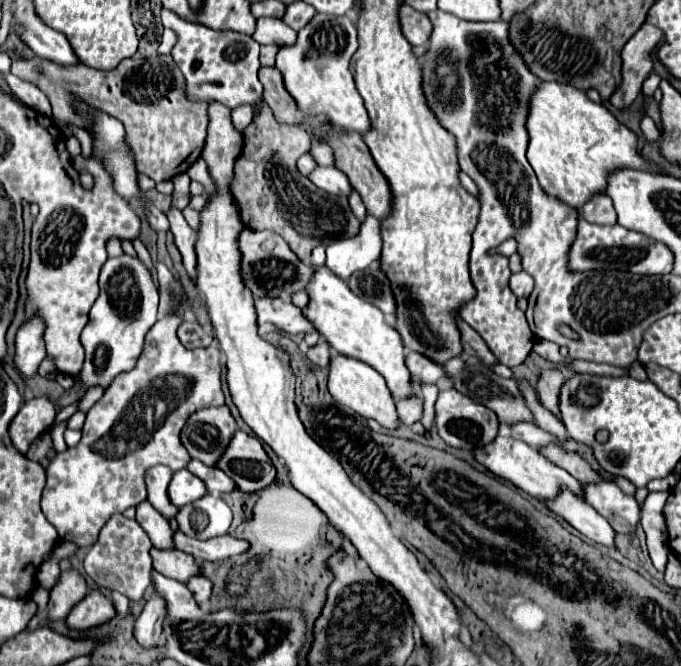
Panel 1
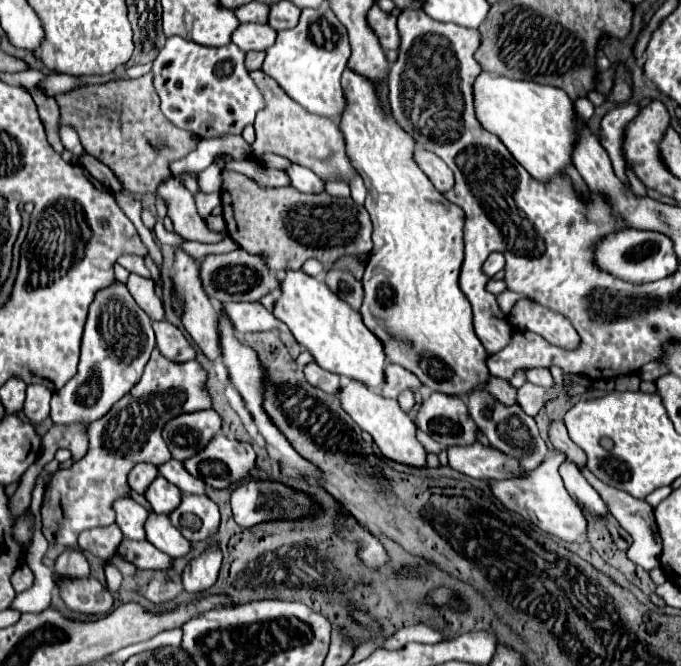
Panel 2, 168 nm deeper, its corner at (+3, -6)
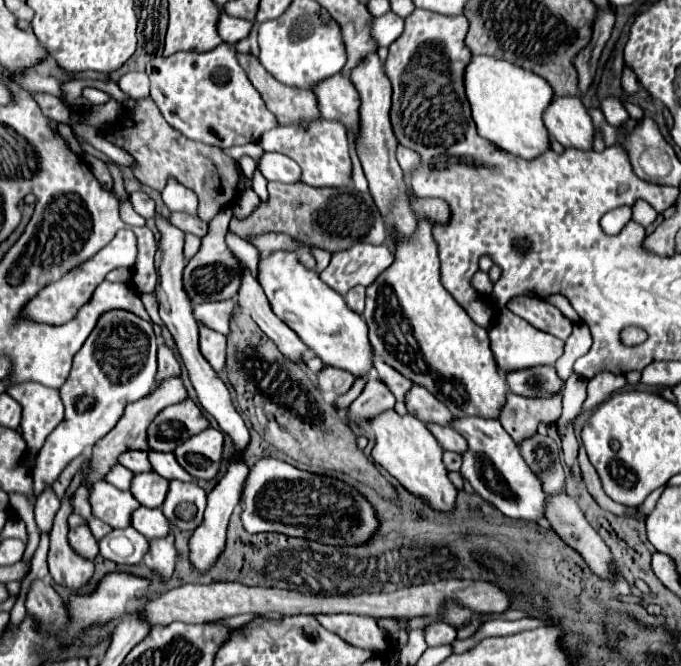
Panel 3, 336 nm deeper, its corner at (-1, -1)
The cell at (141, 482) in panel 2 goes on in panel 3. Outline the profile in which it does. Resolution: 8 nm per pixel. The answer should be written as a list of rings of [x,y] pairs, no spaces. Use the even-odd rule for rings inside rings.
[[[130,449],[130,451],[124,451],[120,457],[118,457],[118,463],[122,463],[124,467],[128,467],[132,473],[144,473],[144,471],[150,471],[150,461],[148,461],[148,451],[136,451],[136,449]]]

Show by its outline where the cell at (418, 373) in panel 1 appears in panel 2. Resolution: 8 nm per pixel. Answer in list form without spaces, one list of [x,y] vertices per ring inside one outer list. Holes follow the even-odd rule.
[[[388,362],[386,366],[386,382],[384,382],[384,390],[380,390],[380,394],[388,396],[388,398],[398,398],[404,390],[422,390],[424,384],[406,368]]]

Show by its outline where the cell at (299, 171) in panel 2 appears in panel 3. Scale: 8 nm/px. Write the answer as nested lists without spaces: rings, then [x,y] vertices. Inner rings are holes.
[[[264,153],[256,161],[256,167],[264,175],[266,181],[296,183],[296,177],[300,177],[300,167],[296,165],[296,161],[280,155],[280,153]]]

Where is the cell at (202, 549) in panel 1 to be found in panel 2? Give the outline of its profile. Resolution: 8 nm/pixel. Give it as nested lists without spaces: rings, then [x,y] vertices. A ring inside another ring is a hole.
[[[150,514],[148,518],[148,542],[158,550],[166,552],[170,558],[182,558],[192,552],[192,542],[188,542],[164,514]]]

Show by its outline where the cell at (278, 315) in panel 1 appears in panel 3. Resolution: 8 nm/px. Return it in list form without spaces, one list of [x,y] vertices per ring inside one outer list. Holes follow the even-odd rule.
[[[210,301],[210,303],[200,303],[194,307],[194,319],[196,323],[218,331],[222,335],[228,335],[228,321],[232,317],[232,309],[238,305],[234,301]]]

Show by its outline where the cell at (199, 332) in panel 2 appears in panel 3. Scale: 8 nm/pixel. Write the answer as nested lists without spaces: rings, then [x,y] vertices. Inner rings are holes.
[[[200,325],[200,353],[210,363],[210,367],[220,373],[224,369],[224,353],[226,353],[226,335],[212,333]]]

